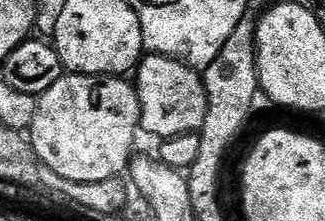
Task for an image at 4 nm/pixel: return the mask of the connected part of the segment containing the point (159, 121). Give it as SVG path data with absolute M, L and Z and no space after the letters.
M147 53L136 66L136 101L140 126L155 134L158 140L175 138L177 134L193 134L199 131L206 115L206 93L202 75L195 67L177 62L167 54Z

